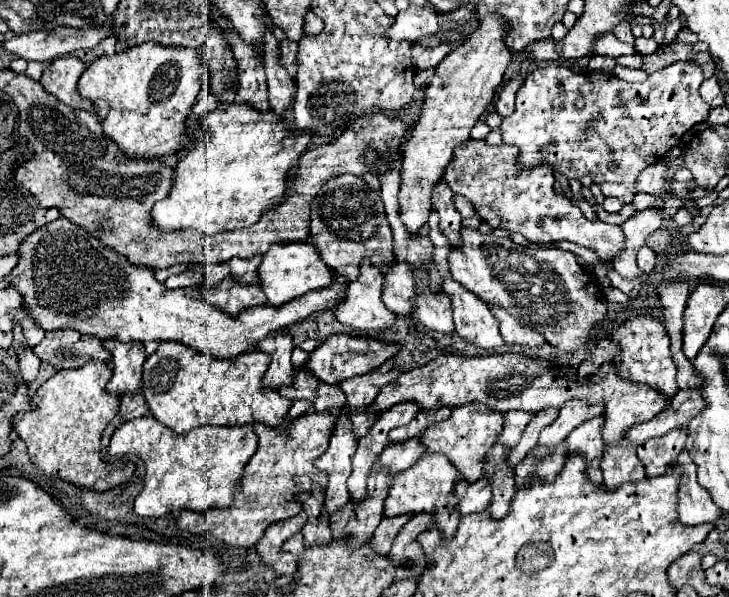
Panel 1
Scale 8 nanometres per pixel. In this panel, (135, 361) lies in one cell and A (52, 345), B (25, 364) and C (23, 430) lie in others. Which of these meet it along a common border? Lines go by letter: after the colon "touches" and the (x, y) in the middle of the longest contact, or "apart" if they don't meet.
A: touches (108, 351)
B: apart
C: touches (107, 383)

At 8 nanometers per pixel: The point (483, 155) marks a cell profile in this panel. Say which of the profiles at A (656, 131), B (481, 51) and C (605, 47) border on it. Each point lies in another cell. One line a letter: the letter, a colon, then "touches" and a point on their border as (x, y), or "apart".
A: touches (527, 168)
B: touches (454, 156)
C: apart

